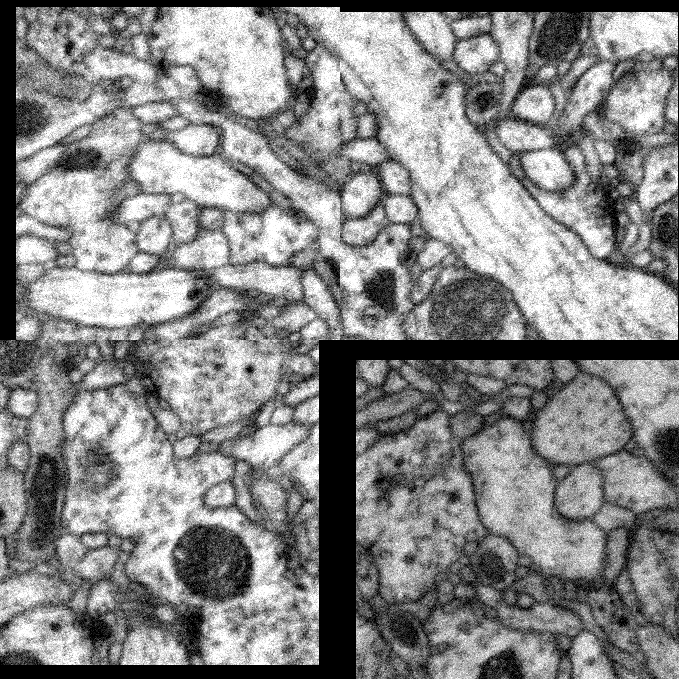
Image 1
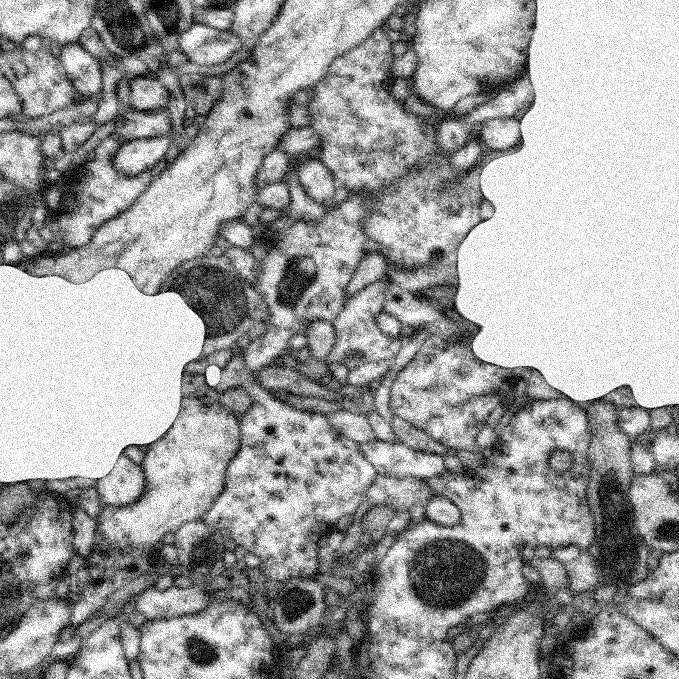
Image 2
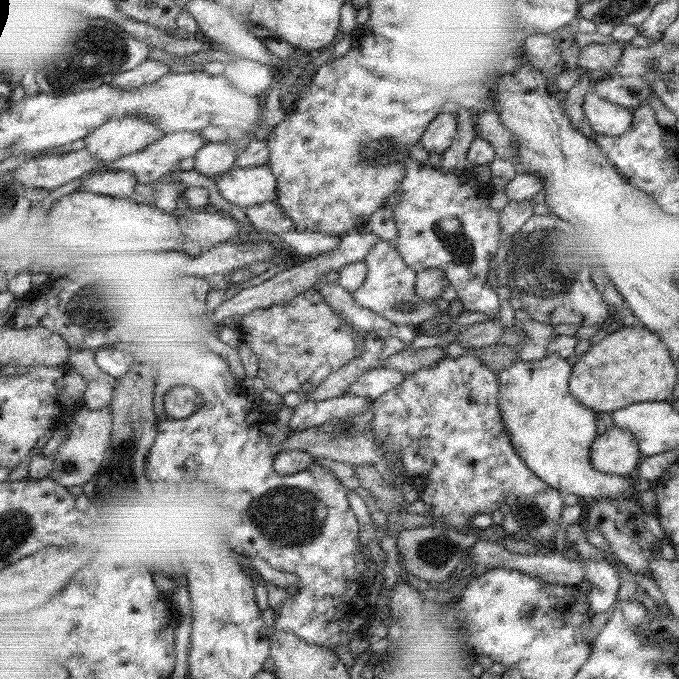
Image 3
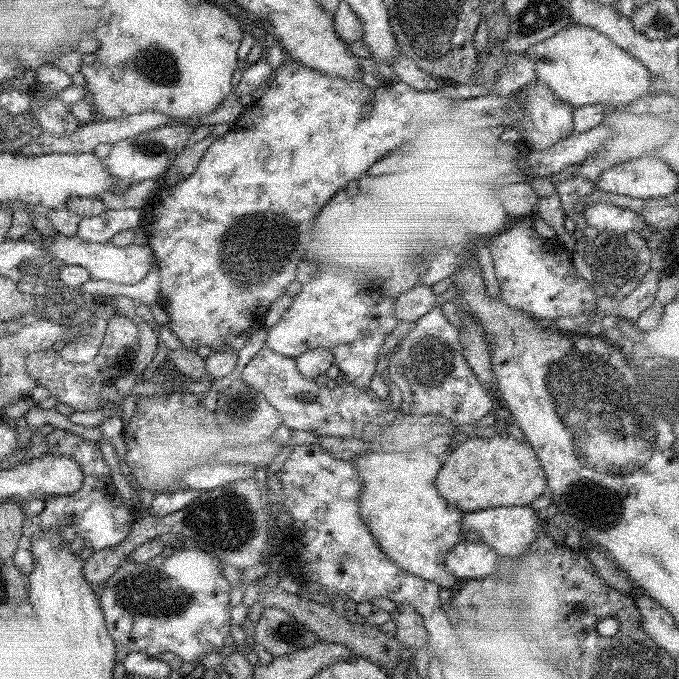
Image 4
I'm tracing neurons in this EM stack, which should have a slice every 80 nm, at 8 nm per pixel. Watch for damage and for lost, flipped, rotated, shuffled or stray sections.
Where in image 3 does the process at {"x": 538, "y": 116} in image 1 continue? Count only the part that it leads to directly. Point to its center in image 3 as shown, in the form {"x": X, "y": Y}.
{"x": 594, "y": 56}

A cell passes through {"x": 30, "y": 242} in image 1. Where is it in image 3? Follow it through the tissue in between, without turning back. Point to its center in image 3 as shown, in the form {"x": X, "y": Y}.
{"x": 118, "y": 185}

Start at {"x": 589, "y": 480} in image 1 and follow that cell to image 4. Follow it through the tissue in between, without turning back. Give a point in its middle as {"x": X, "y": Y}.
{"x": 468, "y": 560}

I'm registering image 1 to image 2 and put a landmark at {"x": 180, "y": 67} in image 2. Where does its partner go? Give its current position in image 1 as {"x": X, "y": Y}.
{"x": 496, "y": 79}

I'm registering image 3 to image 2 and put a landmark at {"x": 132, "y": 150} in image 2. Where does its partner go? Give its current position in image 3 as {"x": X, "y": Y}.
{"x": 625, "y": 115}

